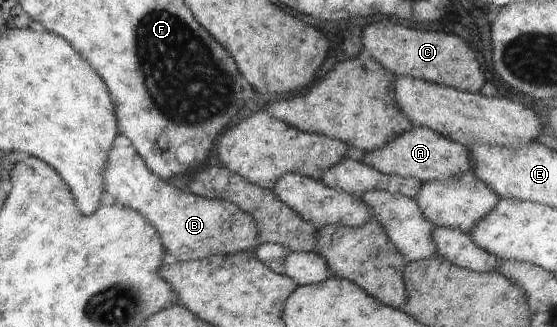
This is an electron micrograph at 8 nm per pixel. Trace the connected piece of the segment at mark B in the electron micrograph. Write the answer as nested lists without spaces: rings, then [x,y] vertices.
[[[130,140],[124,146],[114,146],[108,152],[108,164],[104,172],[106,192],[116,198],[117,204],[142,212],[154,228],[158,228],[160,240],[174,261],[204,260],[209,256],[234,256],[240,252],[255,254],[261,245],[258,224],[235,204],[222,199],[209,199],[181,190],[150,172],[142,156],[134,150]]]

